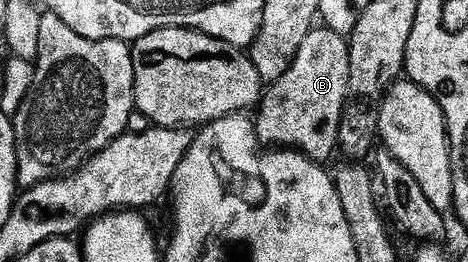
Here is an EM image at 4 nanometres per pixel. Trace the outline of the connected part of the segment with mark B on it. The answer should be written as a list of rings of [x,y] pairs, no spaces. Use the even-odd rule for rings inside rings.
[[[316,28],[305,36],[301,52],[281,80],[270,83],[257,107],[255,132],[267,148],[290,148],[320,164],[327,164],[339,150],[341,112],[349,84],[348,39],[326,28]]]

